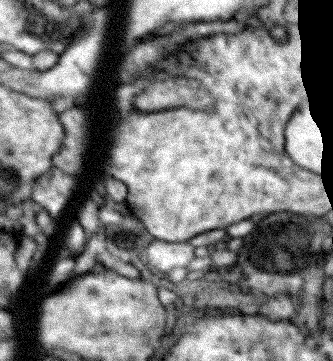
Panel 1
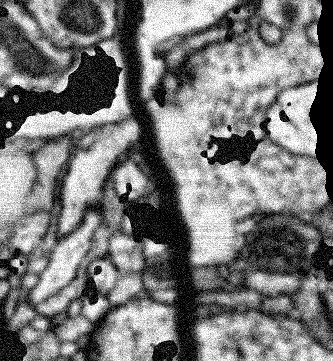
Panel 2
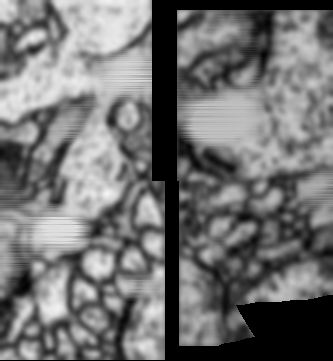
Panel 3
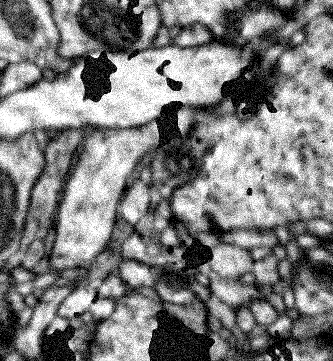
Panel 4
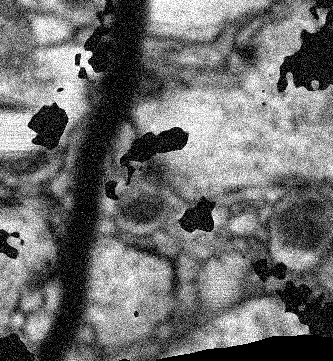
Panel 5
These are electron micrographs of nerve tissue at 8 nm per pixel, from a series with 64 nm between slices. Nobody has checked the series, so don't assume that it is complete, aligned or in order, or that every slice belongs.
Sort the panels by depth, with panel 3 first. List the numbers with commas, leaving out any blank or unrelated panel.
3, 4, 5, 2, 1

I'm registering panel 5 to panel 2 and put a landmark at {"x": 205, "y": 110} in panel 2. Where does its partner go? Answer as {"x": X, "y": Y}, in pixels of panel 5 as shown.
{"x": 263, "y": 82}

